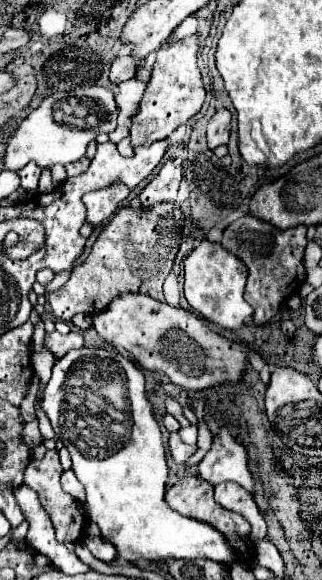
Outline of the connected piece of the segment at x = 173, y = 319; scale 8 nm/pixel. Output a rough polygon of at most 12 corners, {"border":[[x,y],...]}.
{"border":[[121,294],[93,328],[187,390],[237,382],[245,346]]}

